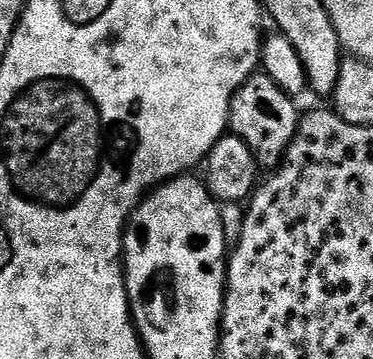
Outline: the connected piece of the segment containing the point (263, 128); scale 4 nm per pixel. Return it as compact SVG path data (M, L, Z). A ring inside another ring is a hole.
M266 72L252 74L250 80L231 98L230 133L235 134L255 154L260 167L274 168L279 165L283 153L295 139L299 130L301 110L295 107L296 99L282 90Z

